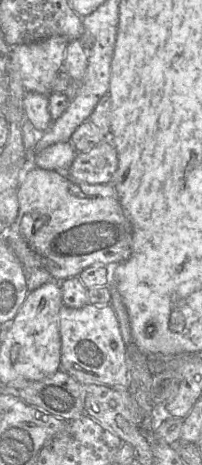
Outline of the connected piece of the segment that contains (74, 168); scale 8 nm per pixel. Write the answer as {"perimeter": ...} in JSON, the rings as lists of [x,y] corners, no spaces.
{"perimeter":[[[109,139],[88,151],[77,153],[68,172],[75,180],[85,182],[87,184],[109,184],[113,182],[117,169],[117,152]]]}

